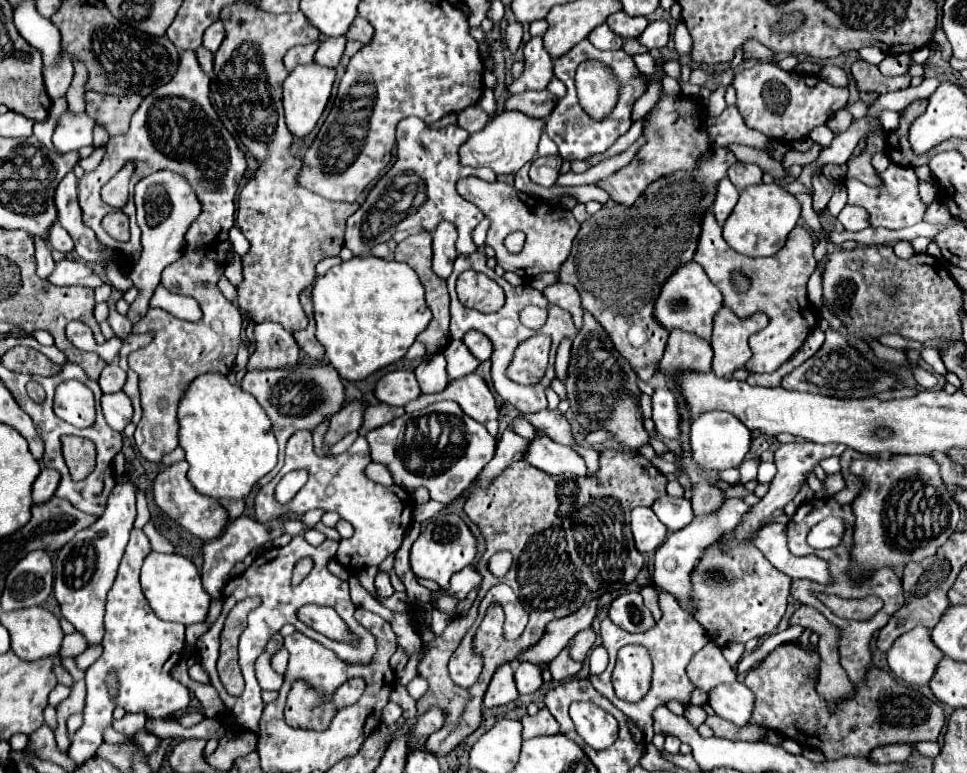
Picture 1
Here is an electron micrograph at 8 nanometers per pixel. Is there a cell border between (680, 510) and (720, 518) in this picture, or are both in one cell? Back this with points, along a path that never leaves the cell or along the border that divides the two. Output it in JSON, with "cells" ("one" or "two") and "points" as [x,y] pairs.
{"cells":"two","points":[[669,533],[680,531],[681,529],[683,529],[683,527],[690,525],[691,521],[693,521],[693,519],[696,516]]}

